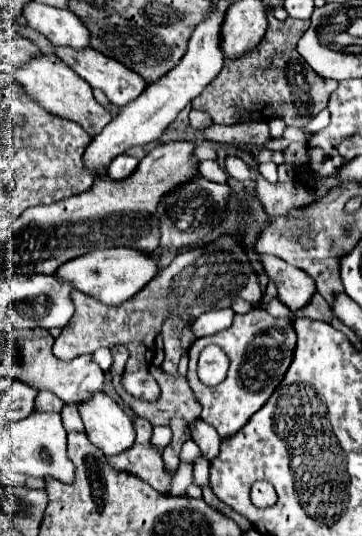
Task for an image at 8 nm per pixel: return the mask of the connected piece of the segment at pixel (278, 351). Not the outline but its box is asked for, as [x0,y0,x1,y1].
[187,309,295,439]

